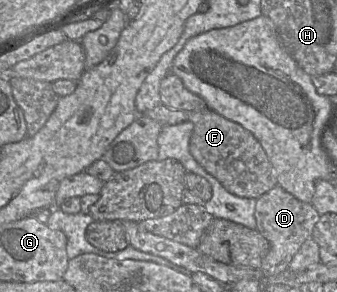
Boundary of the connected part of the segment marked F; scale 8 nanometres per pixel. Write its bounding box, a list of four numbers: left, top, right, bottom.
[188,109,278,199]

